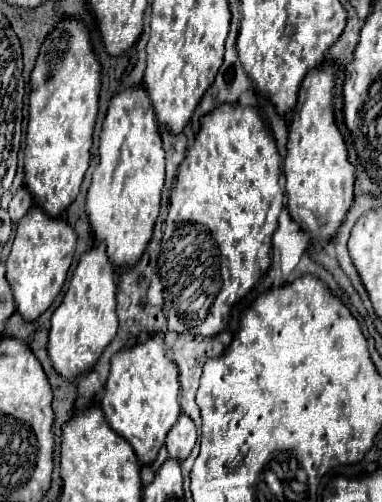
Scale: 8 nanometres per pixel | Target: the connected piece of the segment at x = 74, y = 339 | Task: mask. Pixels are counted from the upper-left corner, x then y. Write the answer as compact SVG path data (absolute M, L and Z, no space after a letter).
M94 244L88 254L84 254L74 270L70 288L62 298L60 306L52 314L52 328L48 334L48 354L54 370L66 378L74 380L90 370L104 348L116 334L116 284L114 266L110 264L102 244Z

